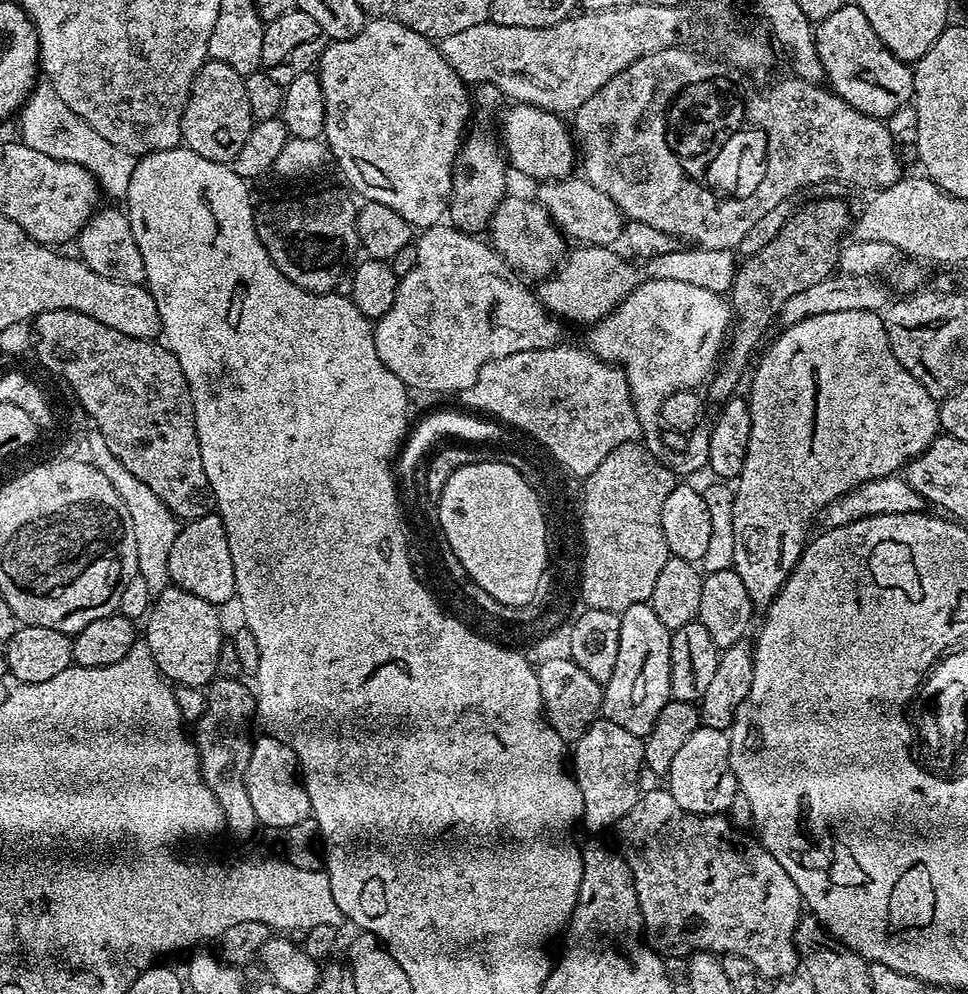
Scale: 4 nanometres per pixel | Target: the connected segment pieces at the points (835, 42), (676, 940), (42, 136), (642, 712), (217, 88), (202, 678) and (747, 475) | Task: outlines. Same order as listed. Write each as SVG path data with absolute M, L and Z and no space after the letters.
M855 2L819 21L815 34L816 53L831 91L854 106L861 117L889 118L913 99L912 68L880 41L878 34L874 34L874 26L870 26L866 14Z
M663 787L652 788L649 792L641 791L636 797L634 806L630 806L630 814L621 818L614 835L620 839L618 851L624 857L630 874L634 878L634 890L638 894L638 906L644 923L643 935L646 937L647 943L651 944L657 952L661 954L715 952L725 956L746 958L762 975L769 978L783 978L791 976L797 971L796 927L802 915L800 891L798 886L794 886L794 878L790 878L790 874L786 874L786 870L782 870L782 866L778 866L778 858L774 858L774 854L767 852L755 835L733 825L729 817L724 814L700 816L697 812L684 812L682 806L678 806L678 802L674 802L672 795Z
M47 82L37 83L28 96L28 100L18 113L20 120L19 139L30 150L38 150L38 154L46 154L50 158L58 158L62 162L74 162L96 178L97 184L105 193L112 196L127 197L130 190L130 178L134 178L137 157L131 156L126 150L118 150L114 142L106 142L94 126L90 126L62 98L58 98L58 90Z
M651 603L635 604L620 613L620 637L618 638L618 662L614 662L614 674L603 685L603 715L613 720L622 730L641 738L650 734L662 706L672 699L670 686L670 646L672 632L654 614Z
M211 58L205 60L194 78L192 93L180 119L183 147L194 150L194 154L202 154L202 158L210 158L210 162L231 165L246 138L250 138L253 123L244 77L234 70L234 66L226 66L226 62Z
M170 586L155 597L148 609L146 643L160 675L176 686L203 689L217 679L218 654L226 633L220 629L217 605L206 602L181 588Z
M838 310L826 314L814 314L794 326L784 328L781 336L769 346L752 376L752 393L747 393L746 399L750 406L750 442L746 450L746 462L742 466L740 475L734 484L734 562L732 567L736 569L738 578L742 578L746 585L746 594L750 594L753 605L757 609L767 609L773 598L782 590L786 578L794 570L794 566L800 561L800 555L804 553L804 545L810 539L810 533L814 528L814 521L819 517L820 511L830 502L834 502L842 494L854 490L860 484L868 480L877 480L883 476L895 476L909 464L914 457L922 454L926 446L935 440L940 432L940 409L937 397L931 396L894 358L894 350L888 341L884 317L878 312L866 310Z

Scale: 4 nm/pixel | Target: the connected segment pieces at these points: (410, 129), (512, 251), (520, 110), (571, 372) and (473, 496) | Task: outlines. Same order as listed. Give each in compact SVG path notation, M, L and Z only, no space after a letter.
M372 18L365 23L363 30L357 36L351 36L349 40L334 40L329 43L328 49L320 55L318 75L325 98L325 124L322 139L328 145L331 159L334 164L340 167L345 182L349 184L347 187L357 197L382 202L382 206L390 206L390 210L402 214L402 218L406 218L406 222L412 225L413 229L423 230L432 227L433 224L441 223L445 219L448 200L452 196L452 170L456 167L456 158L460 154L462 137L466 132L464 123L467 122L472 108L474 109L474 104L470 99L469 85L465 84L462 77L452 69L450 62L446 62L439 47L427 36L410 30L398 19Z
M505 195L504 200L494 210L487 231L492 232L490 243L504 263L521 277L529 276L535 282L553 275L566 256L566 237L556 227L552 215L535 199L523 200L520 196Z
M513 103L512 108L508 108L504 112L504 144L502 140L502 152L506 157L507 163L511 165L513 169L516 168L524 176L529 176L530 179L536 180L535 182L559 182L565 178L571 177L573 175L572 167L577 167L578 164L578 148L574 143L574 132L571 127L568 128L564 125L565 117L563 115L557 114L555 112L547 112L545 108L535 108L533 104L518 104Z
M564 347L519 352L516 358L511 358L512 368L506 370L508 374L518 376L504 376L500 380L494 380L498 382L498 414L495 419L499 423L509 424L517 433L525 429L536 433L536 436L551 445L553 452L560 457L565 472L585 478L594 470L598 470L602 458L606 458L610 450L629 442L639 441L640 423L623 370L614 364L606 363L605 360L599 360L583 347Z
M494 458L462 466L462 470L457 470L450 482L446 482L437 512L441 533L445 535L450 550L457 556L472 584L487 592L496 592L508 603L524 603L532 596L542 566L542 526L532 491L524 488L523 481L519 481L515 473L506 470Z

